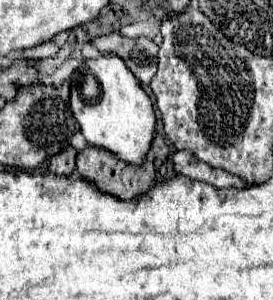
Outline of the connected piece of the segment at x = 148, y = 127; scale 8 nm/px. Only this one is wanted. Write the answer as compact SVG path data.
M100 54L98 58L82 62L78 66L78 70L72 74L70 84L74 86L74 88L70 88L70 108L72 108L76 122L80 124L84 138L88 140L88 144L108 148L110 152L118 154L118 158L122 158L124 162L130 162L130 164L144 162L144 158L150 150L152 138L154 138L156 114L154 114L150 96L142 90L140 82L134 78L134 74L130 74L130 70L122 62L122 58L118 58L116 54Z

